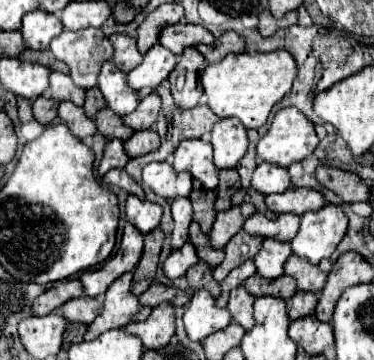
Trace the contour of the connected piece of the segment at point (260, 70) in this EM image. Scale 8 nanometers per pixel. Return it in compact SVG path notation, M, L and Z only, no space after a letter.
M275 49L271 53L229 53L221 63L207 65L201 71L201 85L207 103L217 117L237 117L247 129L265 125L273 105L281 101L297 77L297 65L289 51Z

